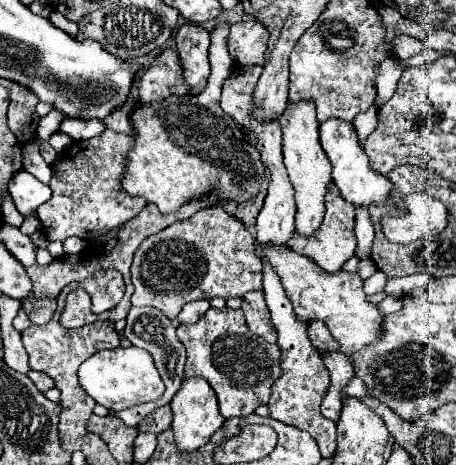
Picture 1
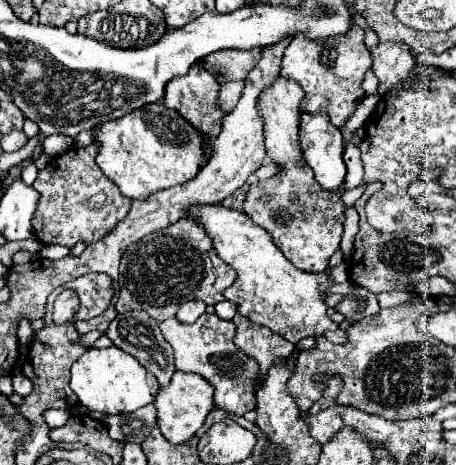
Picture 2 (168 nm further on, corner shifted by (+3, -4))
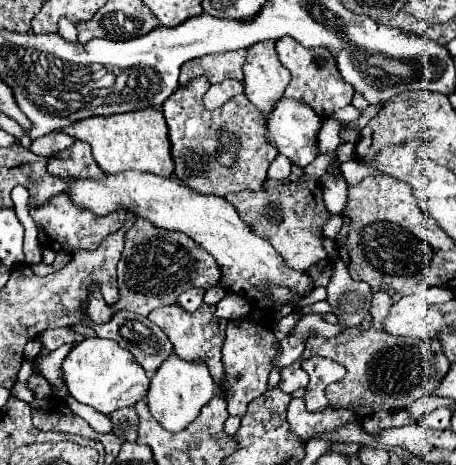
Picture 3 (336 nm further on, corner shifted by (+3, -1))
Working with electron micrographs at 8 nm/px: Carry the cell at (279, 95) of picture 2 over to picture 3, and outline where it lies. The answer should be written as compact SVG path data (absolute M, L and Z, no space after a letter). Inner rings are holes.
M274 41L252 45L244 65L244 85L246 97L264 117L268 117L274 111L274 105L284 97L290 79L290 71L278 61Z

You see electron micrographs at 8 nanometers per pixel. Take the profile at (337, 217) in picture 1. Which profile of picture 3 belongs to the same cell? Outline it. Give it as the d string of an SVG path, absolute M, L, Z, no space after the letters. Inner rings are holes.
M294 165L284 181L266 181L258 191L240 191L226 197L226 201L238 209L242 219L250 223L254 233L270 241L286 265L296 271L308 271L328 257L322 245L322 229L330 219L330 211L324 205L322 185L320 181L302 181L302 177L302 167Z

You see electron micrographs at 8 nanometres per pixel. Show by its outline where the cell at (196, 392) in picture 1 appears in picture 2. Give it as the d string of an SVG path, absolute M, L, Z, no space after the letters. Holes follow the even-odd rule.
M176 370L170 384L166 388L160 388L154 402L152 402L158 410L156 418L158 418L158 426L162 430L162 436L172 444L182 444L182 442L190 440L196 434L196 430L204 424L208 412L214 408L212 394L214 394L214 388L206 378L202 378L198 374Z

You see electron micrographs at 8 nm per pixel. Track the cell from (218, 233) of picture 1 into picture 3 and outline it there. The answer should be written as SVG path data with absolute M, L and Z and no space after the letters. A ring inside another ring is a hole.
M136 219L136 225L130 233L126 233L124 247L126 259L132 257L128 267L128 299L118 299L116 305L88 305L88 313L94 323L106 323L112 313L120 309L148 315L156 307L174 305L176 297L186 289L210 289L220 281L220 267L216 259L180 231L166 231L146 219Z

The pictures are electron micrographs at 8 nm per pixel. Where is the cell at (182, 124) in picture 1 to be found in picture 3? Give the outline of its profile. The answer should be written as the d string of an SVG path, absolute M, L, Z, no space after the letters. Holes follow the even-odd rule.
M150 107L150 109L122 113L122 115L92 117L74 125L74 129L66 129L66 133L90 143L94 161L102 167L102 171L110 175L118 175L128 169L144 171L144 173L152 173L160 177L174 175L172 143L168 137L168 125L166 125L162 109Z

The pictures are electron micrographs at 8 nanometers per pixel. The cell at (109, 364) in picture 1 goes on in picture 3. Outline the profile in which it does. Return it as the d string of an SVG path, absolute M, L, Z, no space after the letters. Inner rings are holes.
M84 339L80 341L70 355L62 363L64 369L64 381L68 391L74 399L78 399L84 405L94 407L96 411L110 415L116 409L136 405L140 399L146 397L150 379L142 365L134 361L134 355L126 349L122 349L116 341L110 339Z

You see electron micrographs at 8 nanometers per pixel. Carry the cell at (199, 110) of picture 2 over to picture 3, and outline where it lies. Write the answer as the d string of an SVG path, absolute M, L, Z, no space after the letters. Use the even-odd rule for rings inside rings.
M196 77L188 85L180 85L170 99L162 103L162 111L166 117L166 123L170 125L170 141L174 145L174 163L176 163L176 175L188 183L190 189L200 193L212 193L218 197L226 197L228 193L252 189L258 191L266 181L266 171L274 157L278 155L278 149L268 143L266 139L266 119L262 113L248 101L246 95L242 99L226 103L214 111L208 111L202 103L202 97L210 89L210 81L206 77ZM230 129L236 133L242 141L242 149L238 153L238 161L230 169L218 167L216 151L220 149L220 131Z

